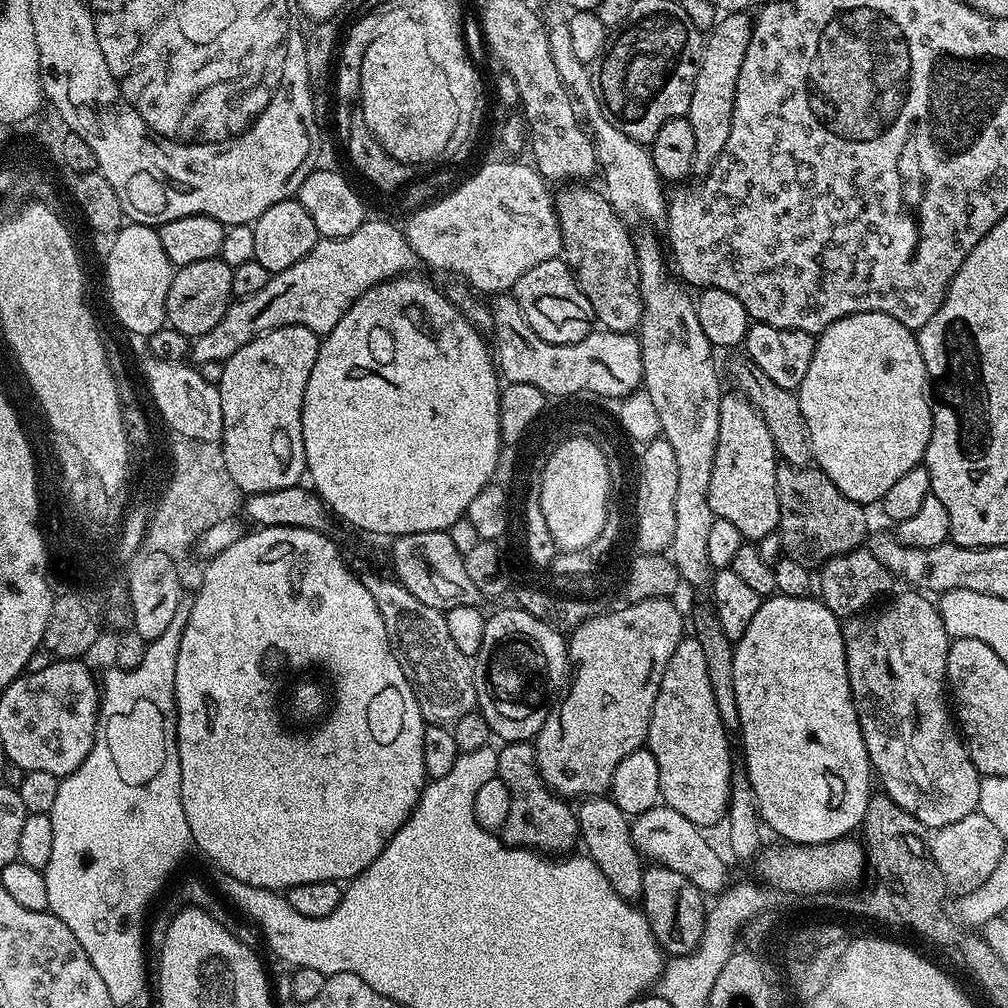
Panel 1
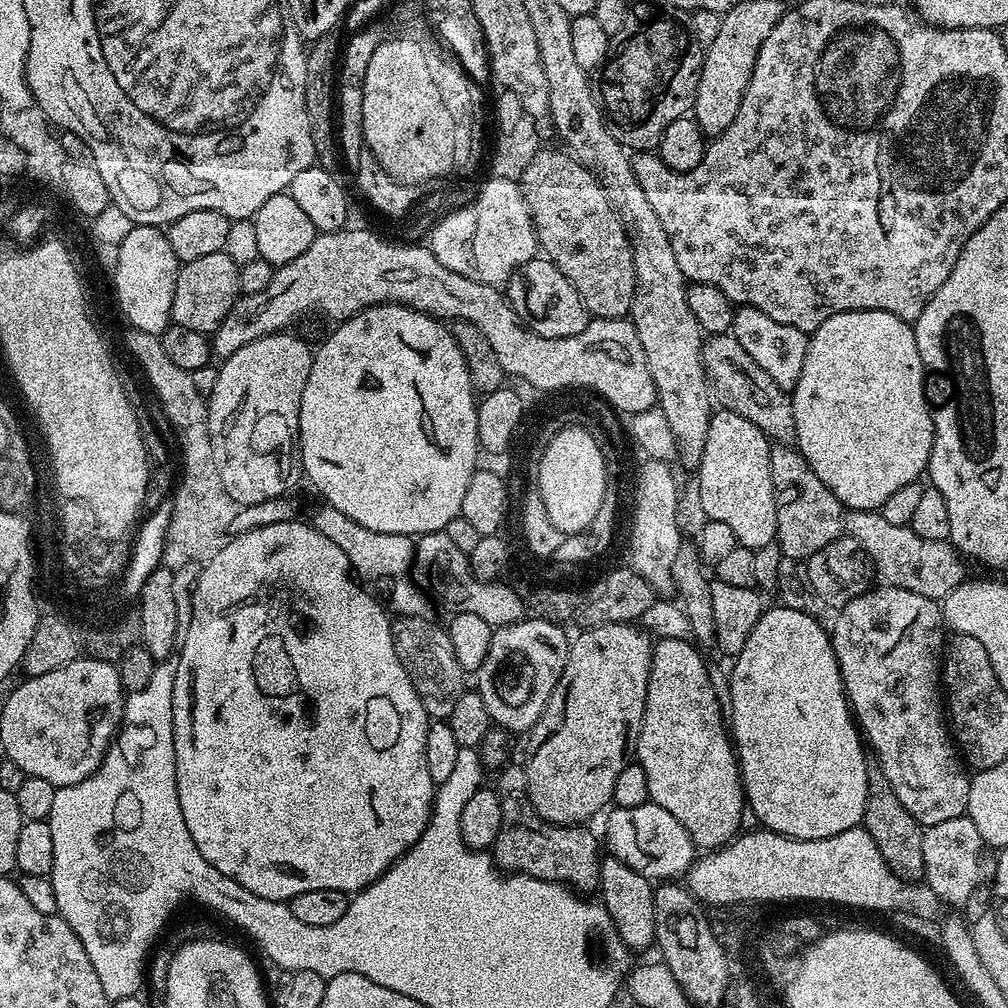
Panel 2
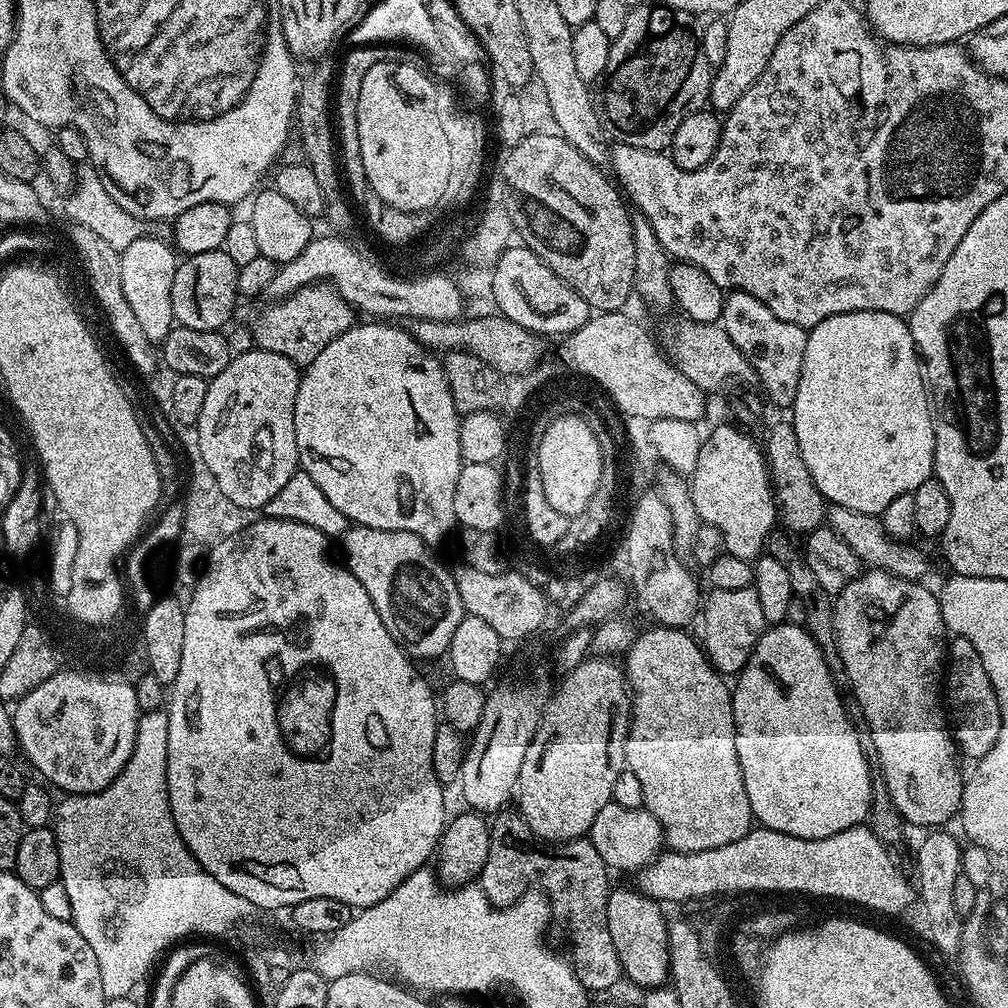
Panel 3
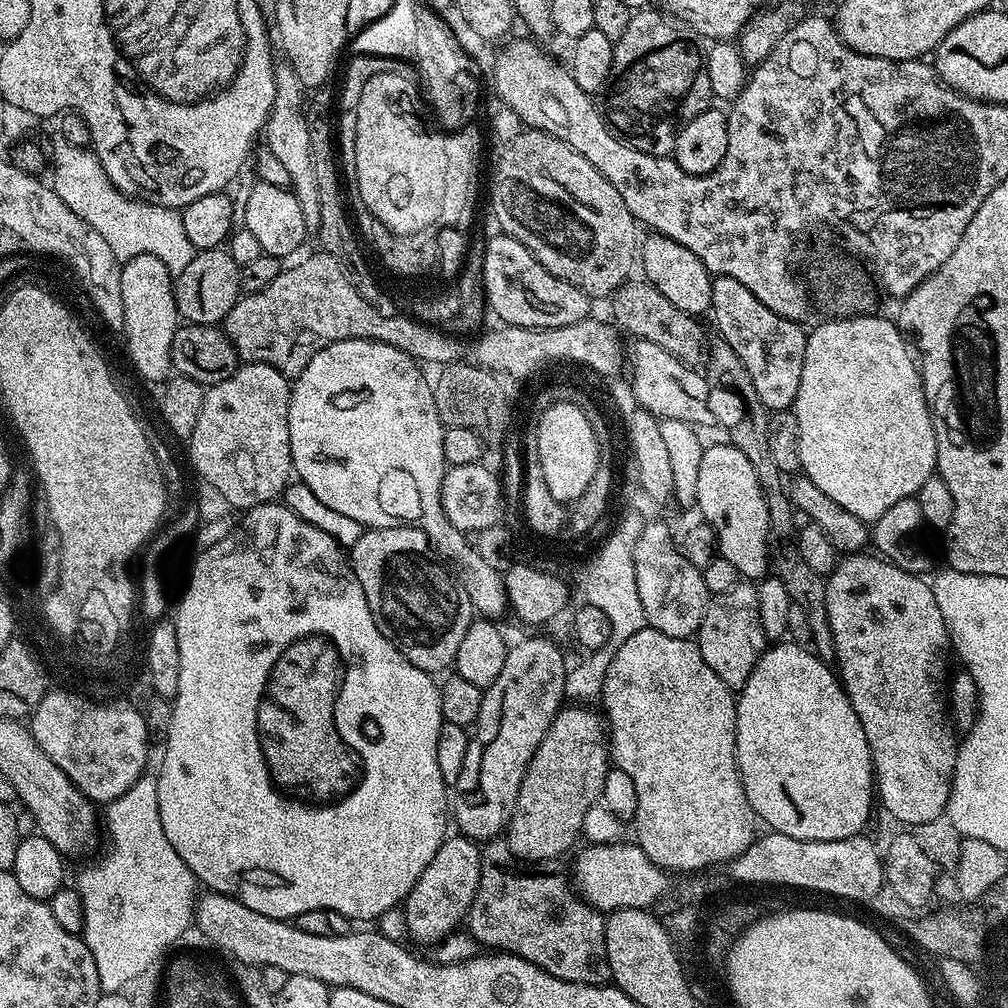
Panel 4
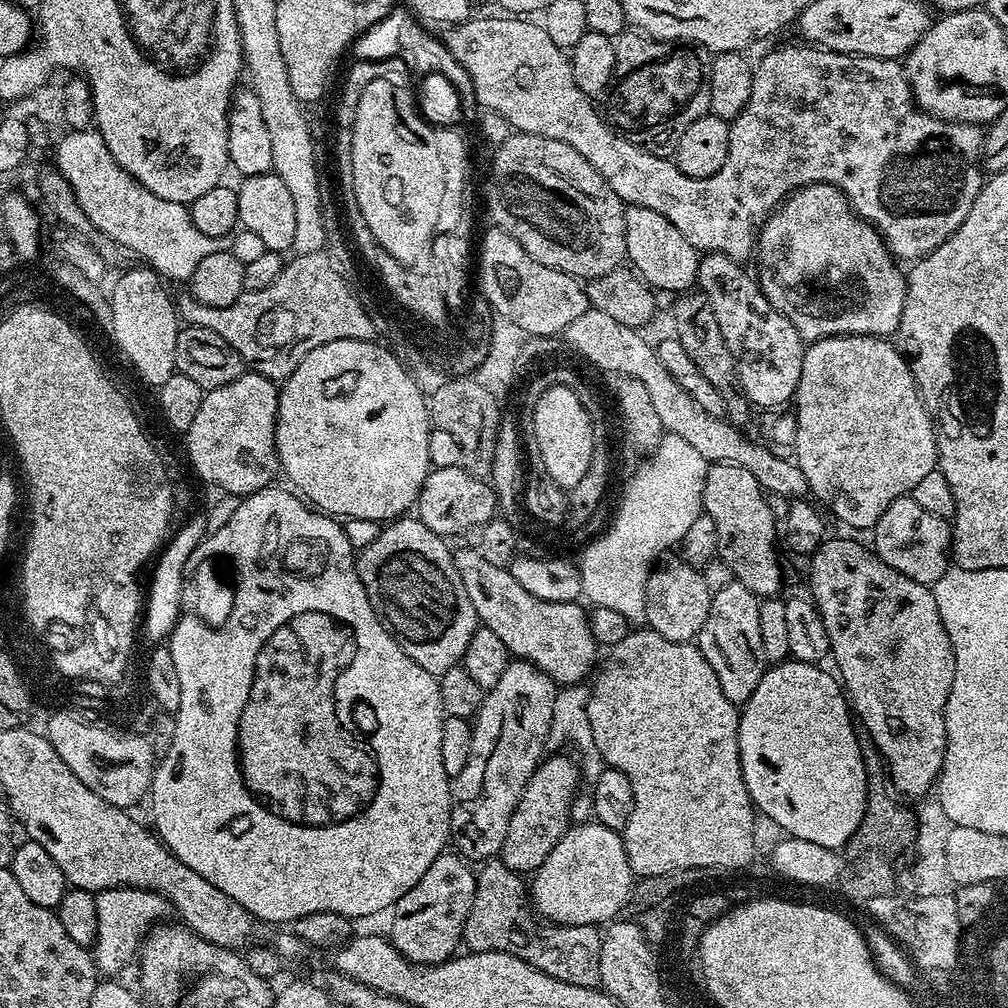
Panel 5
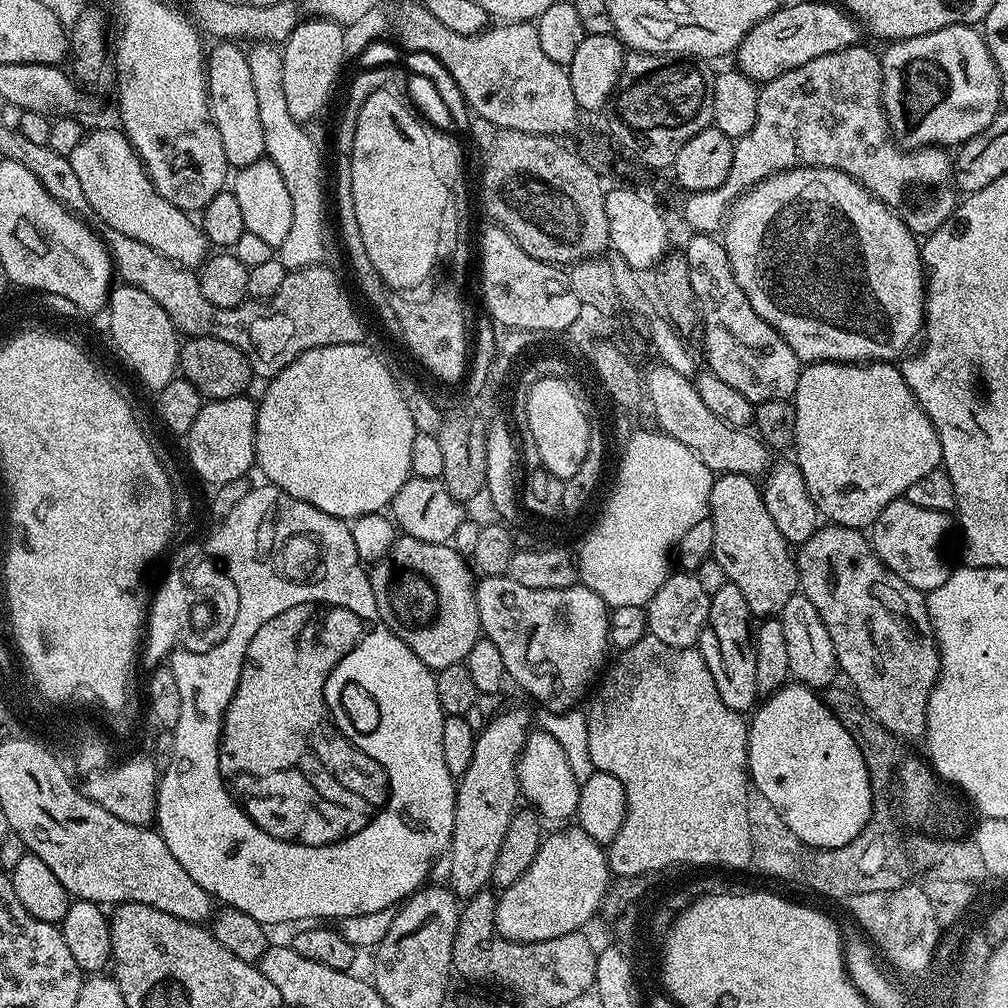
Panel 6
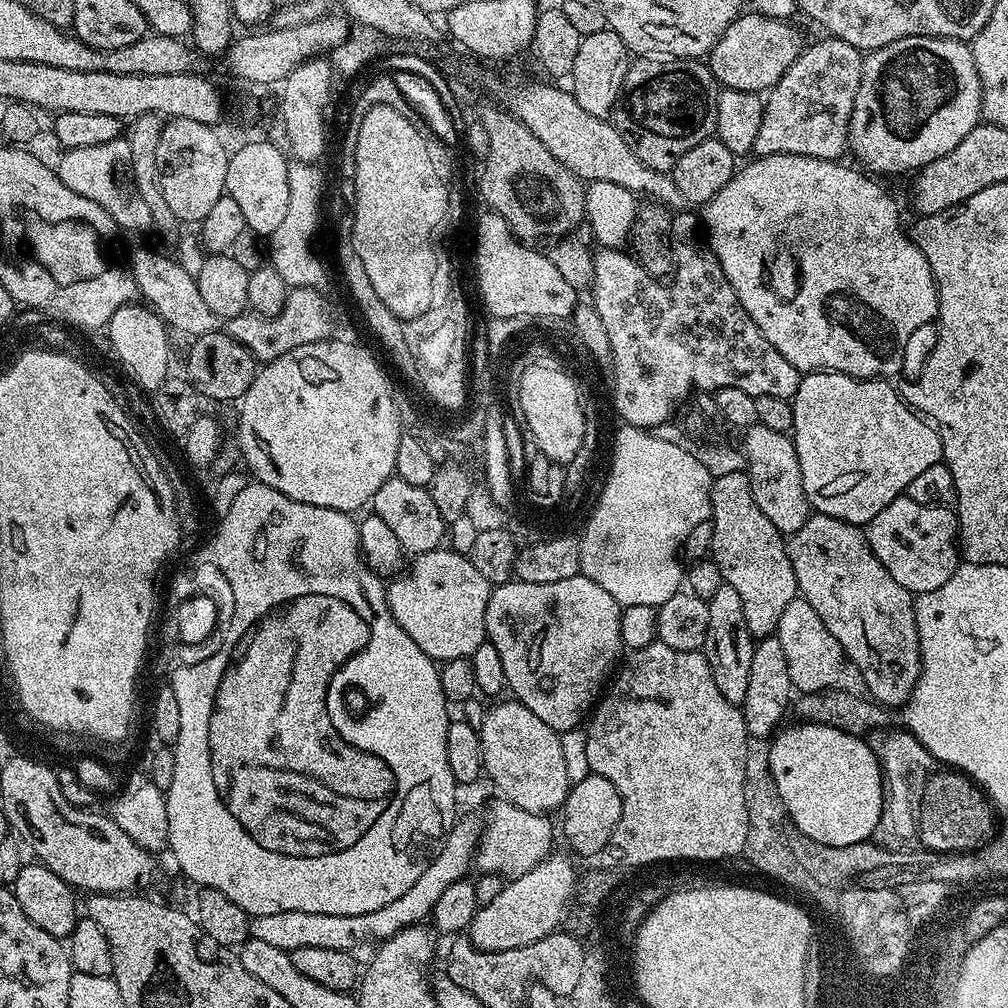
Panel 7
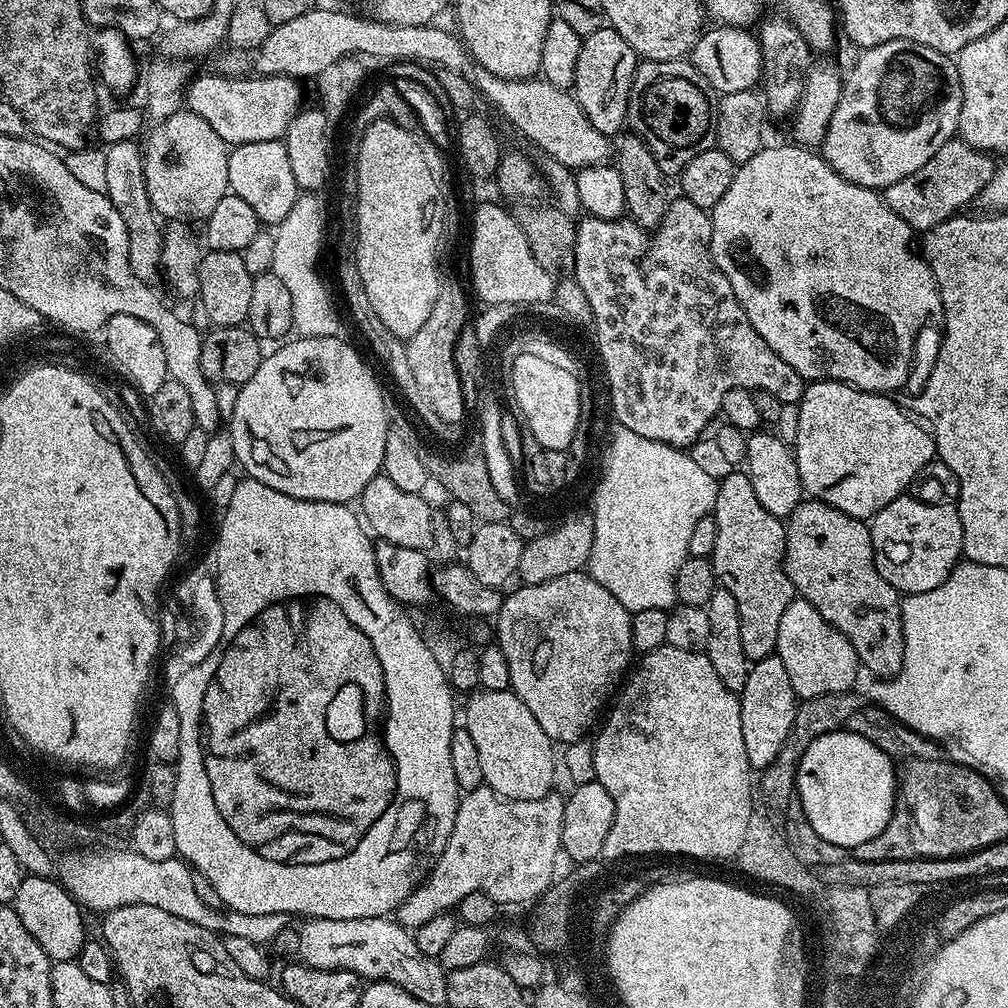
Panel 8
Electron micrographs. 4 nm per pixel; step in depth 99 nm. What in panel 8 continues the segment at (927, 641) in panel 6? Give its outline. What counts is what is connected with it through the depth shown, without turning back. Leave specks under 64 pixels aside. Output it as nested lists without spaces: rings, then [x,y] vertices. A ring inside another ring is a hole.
[[[802,499],[794,511],[786,517],[786,527],[784,530],[784,572],[790,578],[795,595],[799,599],[810,602],[810,606],[814,606],[814,610],[818,610],[818,614],[822,614],[822,618],[826,618],[826,622],[830,622],[830,626],[837,628],[847,638],[850,646],[854,646],[857,660],[860,661],[865,669],[869,668],[873,672],[873,677],[887,678],[898,674],[898,670],[902,666],[902,658],[904,657],[902,618],[900,617],[902,596],[901,593],[896,591],[894,586],[890,586],[890,582],[886,582],[886,578],[882,578],[882,574],[878,574],[876,563],[874,562],[874,554],[872,553],[872,530],[865,521],[842,514],[842,510],[838,510],[821,500]]]

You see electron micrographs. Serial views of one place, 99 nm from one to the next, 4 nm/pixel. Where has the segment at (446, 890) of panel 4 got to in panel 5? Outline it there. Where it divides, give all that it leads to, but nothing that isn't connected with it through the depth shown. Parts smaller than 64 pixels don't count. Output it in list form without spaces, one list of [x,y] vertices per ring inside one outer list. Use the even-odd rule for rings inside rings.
[[[455,851],[441,852],[438,858],[434,858],[434,862],[430,862],[430,870],[426,870],[426,874],[422,874],[418,883],[410,890],[406,890],[406,894],[402,894],[402,898],[396,904],[394,909],[396,917],[392,920],[390,933],[393,947],[412,964],[440,964],[444,960],[453,959],[464,938],[466,914],[470,914],[470,906],[474,906],[475,889],[476,872],[473,865]]]

